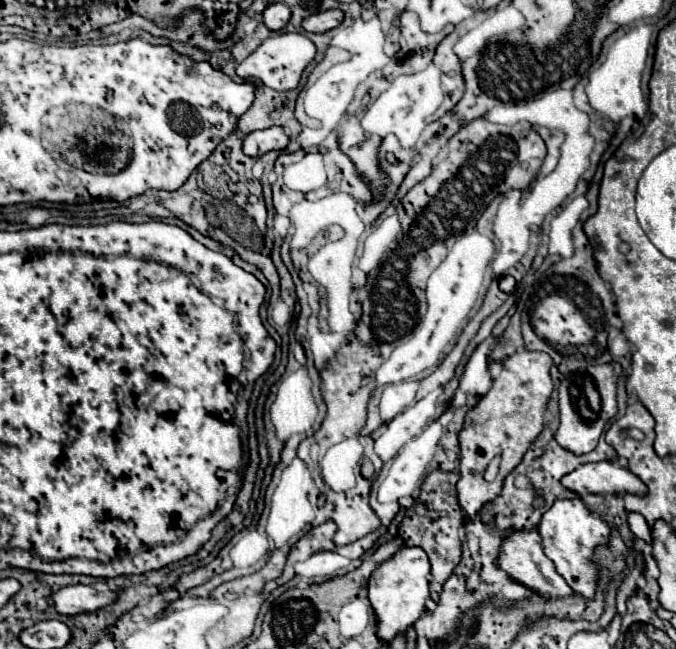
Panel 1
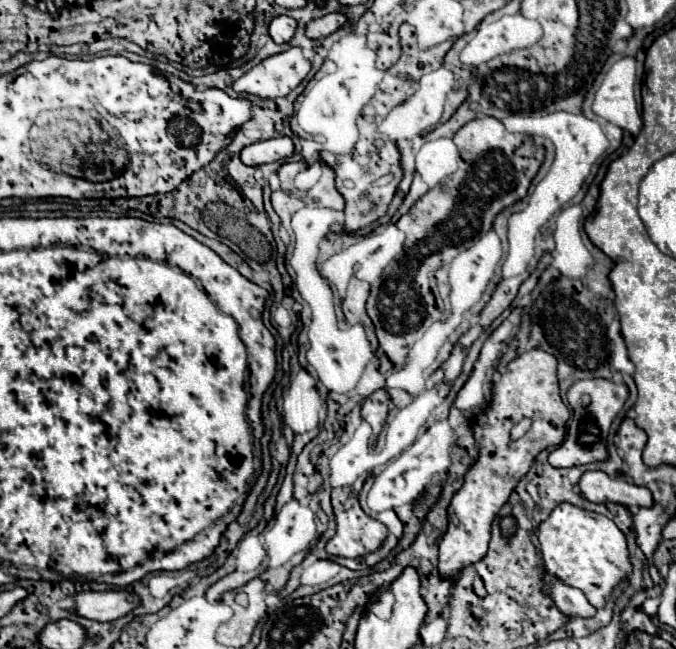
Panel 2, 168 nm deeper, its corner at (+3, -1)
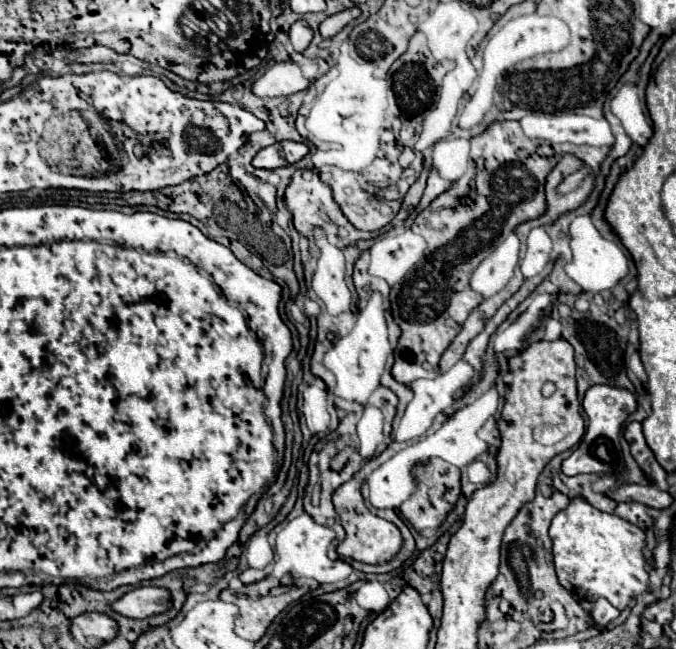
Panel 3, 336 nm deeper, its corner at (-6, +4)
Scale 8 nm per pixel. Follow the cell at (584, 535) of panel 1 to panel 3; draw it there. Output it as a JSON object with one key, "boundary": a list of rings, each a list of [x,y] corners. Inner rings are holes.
{"boundary":[[[575,497],[567,509],[559,511],[549,527],[553,543],[553,563],[559,583],[579,601],[595,601],[605,597],[613,607],[623,611],[631,599],[649,587],[647,561],[643,557],[645,533],[611,513],[603,513],[585,499]]]}

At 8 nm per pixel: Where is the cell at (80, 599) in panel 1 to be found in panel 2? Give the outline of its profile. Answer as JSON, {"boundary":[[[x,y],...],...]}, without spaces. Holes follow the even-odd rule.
{"boundary":[[[86,590],[74,594],[74,612],[90,620],[112,622],[120,616],[126,616],[132,608],[138,606],[138,602],[138,596],[128,590]]]}

